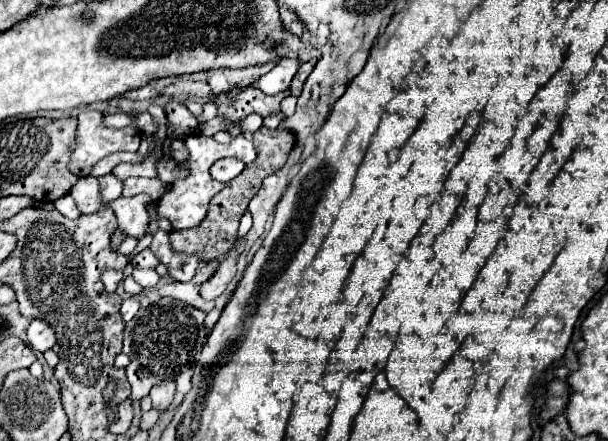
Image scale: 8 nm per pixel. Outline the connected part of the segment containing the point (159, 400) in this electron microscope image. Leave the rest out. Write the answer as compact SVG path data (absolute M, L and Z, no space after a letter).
M166 381L162 385L156 385L156 389L150 391L150 399L152 399L154 409L158 413L164 413L170 407L170 403L174 399L174 389L176 389L174 387L174 381Z

